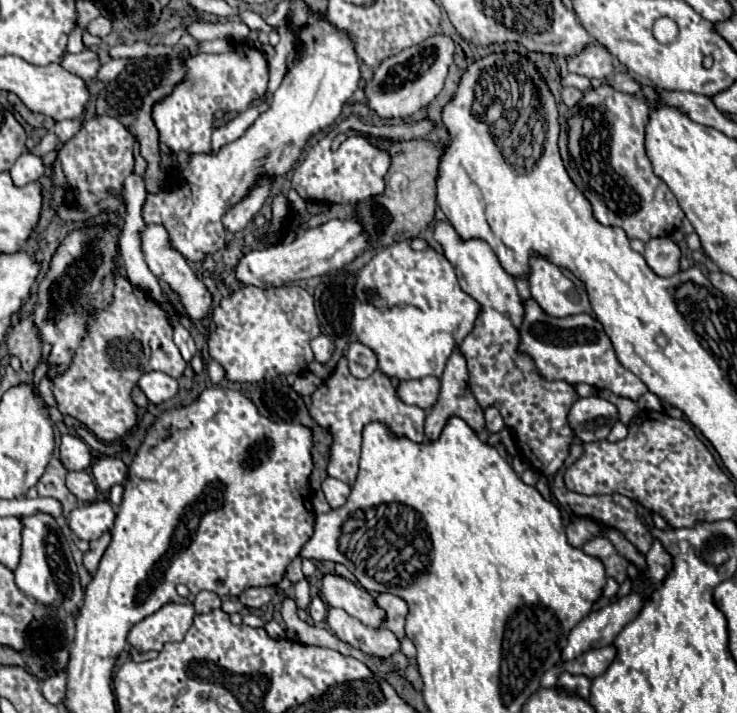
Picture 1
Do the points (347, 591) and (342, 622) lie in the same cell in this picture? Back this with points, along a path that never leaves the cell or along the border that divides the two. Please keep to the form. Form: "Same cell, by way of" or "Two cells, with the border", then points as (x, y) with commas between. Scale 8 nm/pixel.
Two cells, with the border (329, 607), (340, 608), (346, 611), (348, 615), (355, 617), (368, 627), (379, 629), (385, 626)

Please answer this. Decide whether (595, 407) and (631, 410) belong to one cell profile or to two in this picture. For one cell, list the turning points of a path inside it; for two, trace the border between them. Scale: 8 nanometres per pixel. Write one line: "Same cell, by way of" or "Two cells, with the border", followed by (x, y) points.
Two cells, with the border (596, 393), (597, 396), (607, 399), (610, 403), (612, 403), (613, 406), (616, 406), (616, 409), (618, 410), (619, 420)

